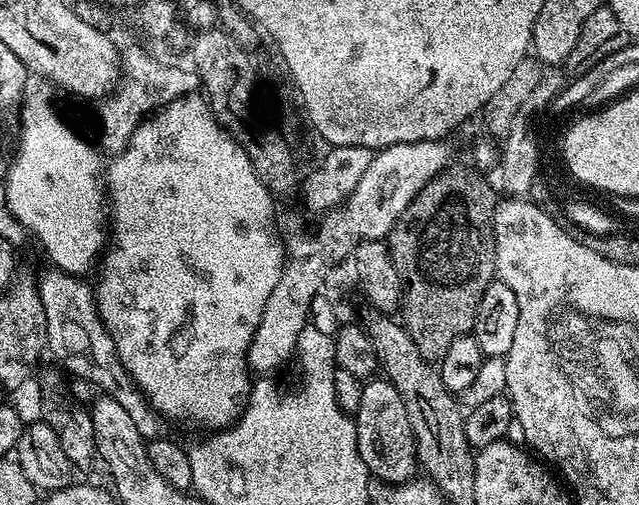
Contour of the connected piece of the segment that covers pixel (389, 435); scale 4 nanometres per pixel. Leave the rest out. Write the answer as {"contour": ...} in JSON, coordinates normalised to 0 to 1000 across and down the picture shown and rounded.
{"contour":[[[585,747],[565,764],[562,800],[556,816],[559,891],[563,905],[590,950],[629,960],[640,954],[653,935],[653,897],[648,857],[638,830],[637,810],[620,766],[603,747]]]}

